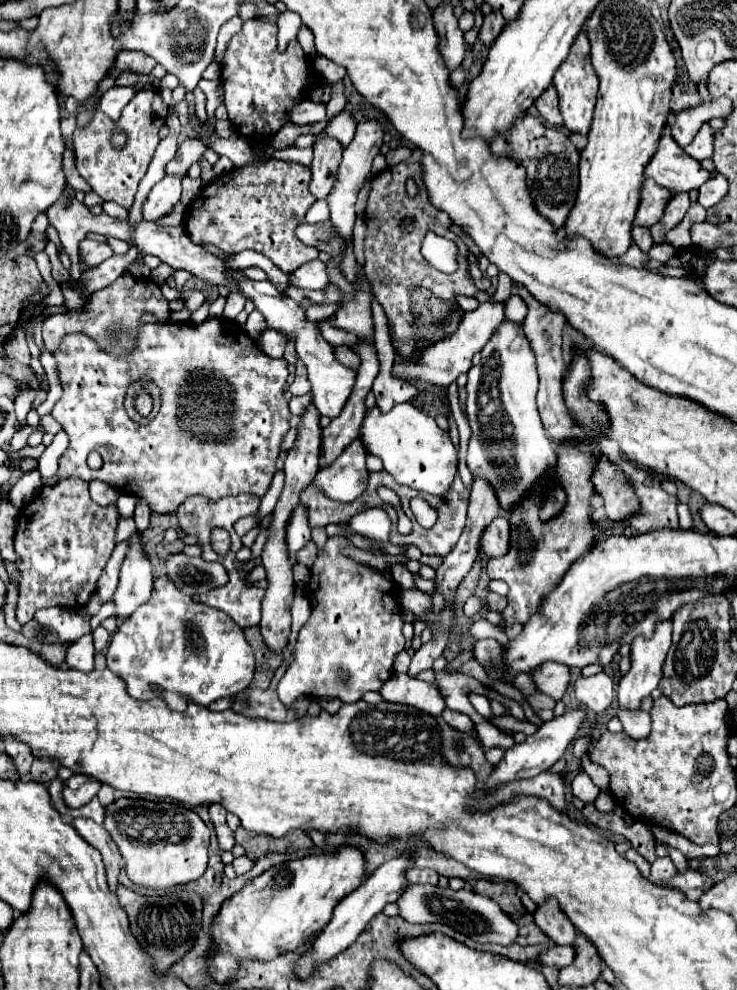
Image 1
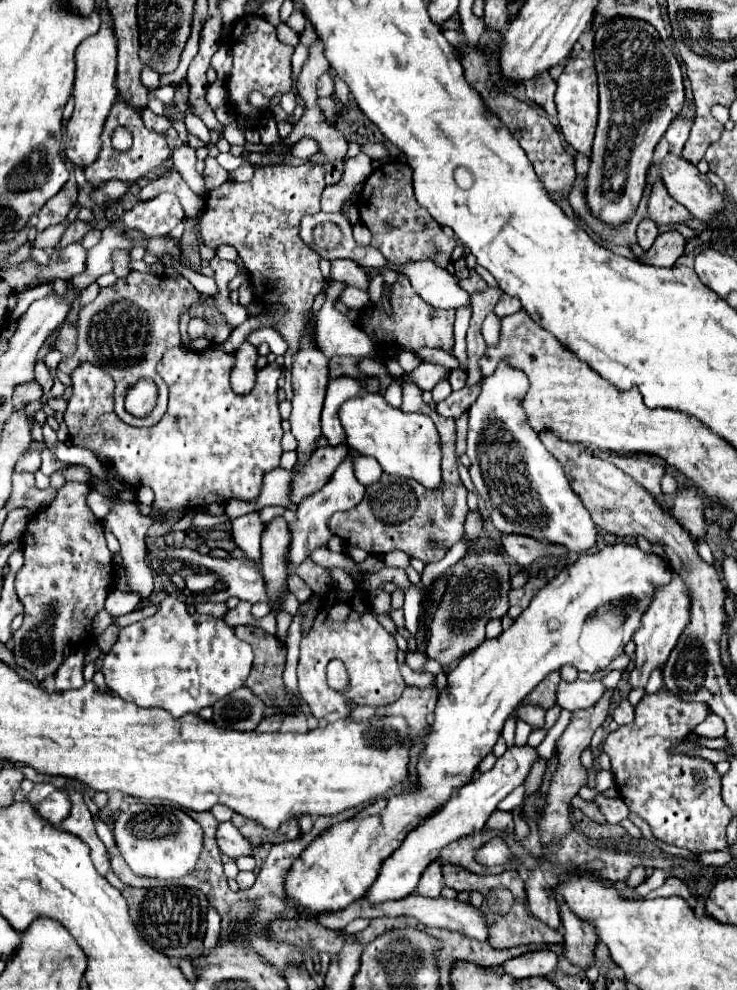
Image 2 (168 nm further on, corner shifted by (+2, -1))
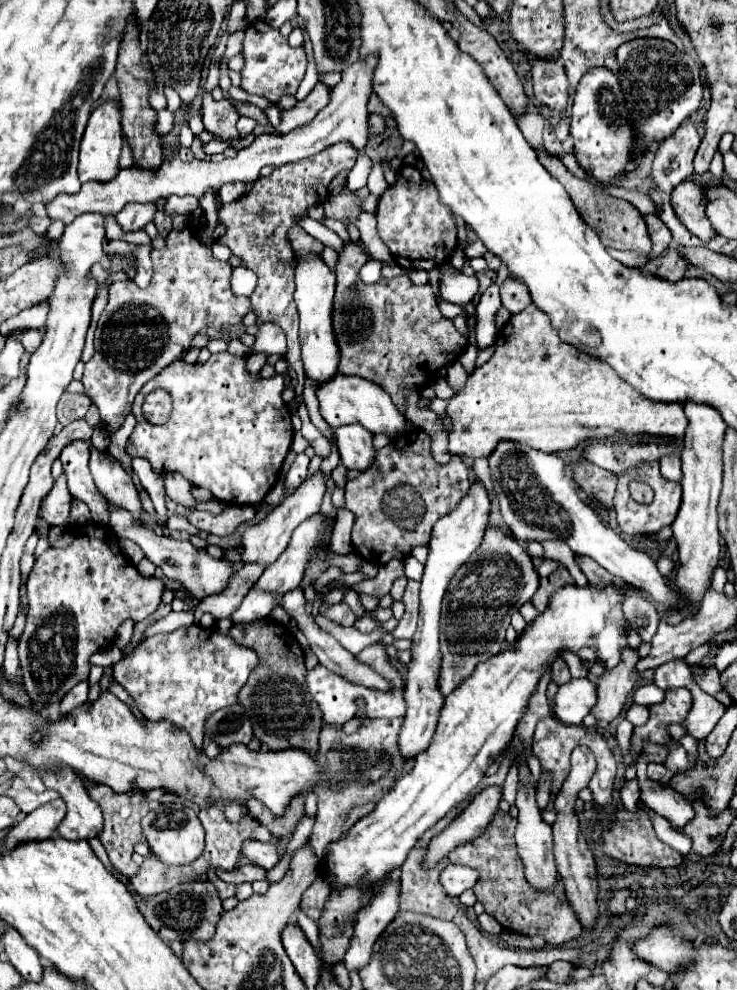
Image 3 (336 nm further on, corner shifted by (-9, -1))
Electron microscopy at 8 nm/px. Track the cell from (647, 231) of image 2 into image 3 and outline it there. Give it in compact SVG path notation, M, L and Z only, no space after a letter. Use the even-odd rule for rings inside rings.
M654 214L644 216L646 226L648 226L648 234L652 238L652 252L656 252L656 256L660 256L666 248L672 246L672 236L668 232L668 228L664 228L664 224L660 224L660 218Z

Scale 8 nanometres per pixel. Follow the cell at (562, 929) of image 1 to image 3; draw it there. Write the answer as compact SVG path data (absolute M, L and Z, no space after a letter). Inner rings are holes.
M518 782L516 806L518 806L520 814L518 814L518 826L516 826L516 846L518 846L520 858L524 860L526 880L532 884L532 888L544 890L544 888L556 886L558 874L556 874L556 864L554 864L554 856L552 856L552 828L550 828L550 824L546 824L542 820L534 794L536 794L536 790L532 786L524 786L522 782Z

